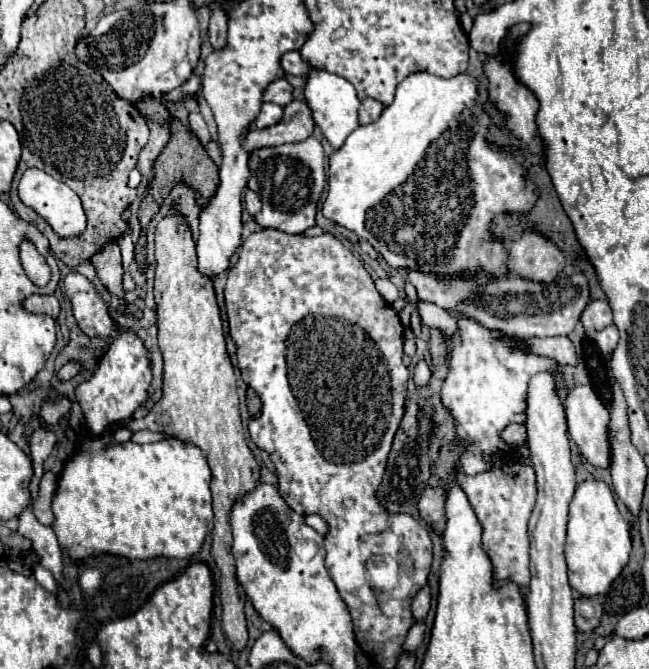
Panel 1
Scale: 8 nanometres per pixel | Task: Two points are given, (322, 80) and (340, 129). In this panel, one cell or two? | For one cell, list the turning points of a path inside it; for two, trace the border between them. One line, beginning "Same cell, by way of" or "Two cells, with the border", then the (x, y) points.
Same cell, by way of (338, 121)

